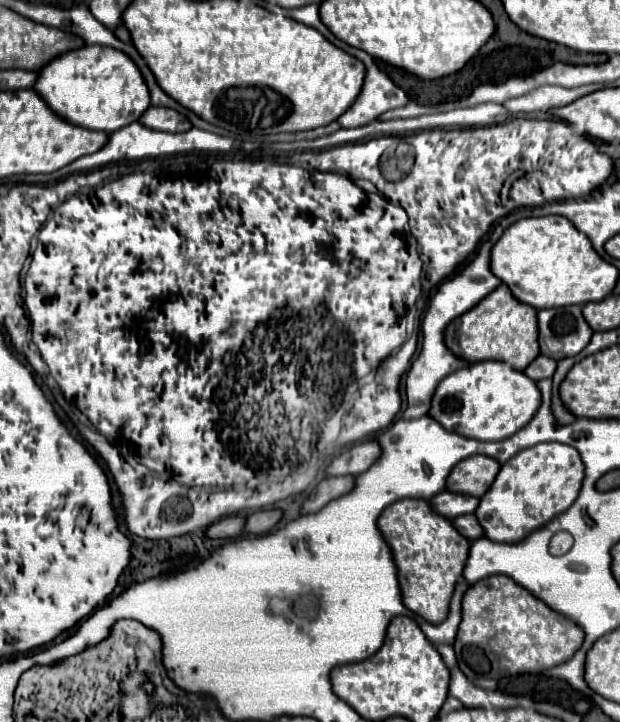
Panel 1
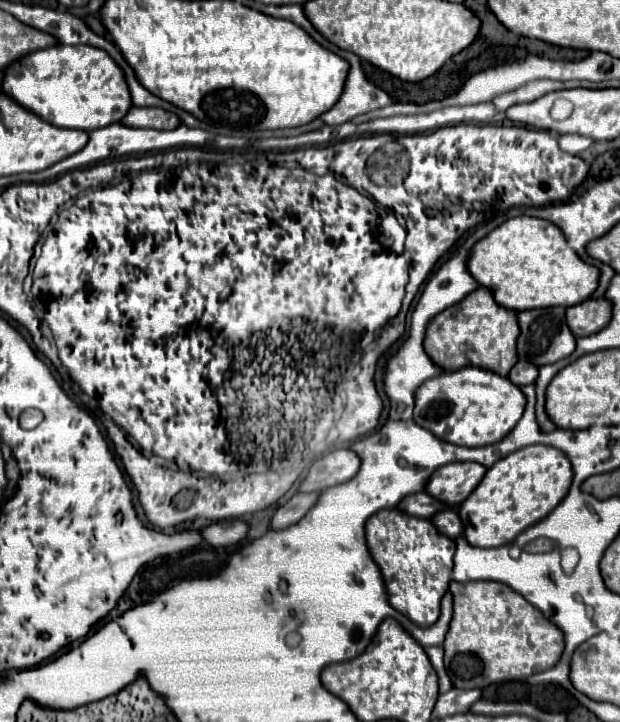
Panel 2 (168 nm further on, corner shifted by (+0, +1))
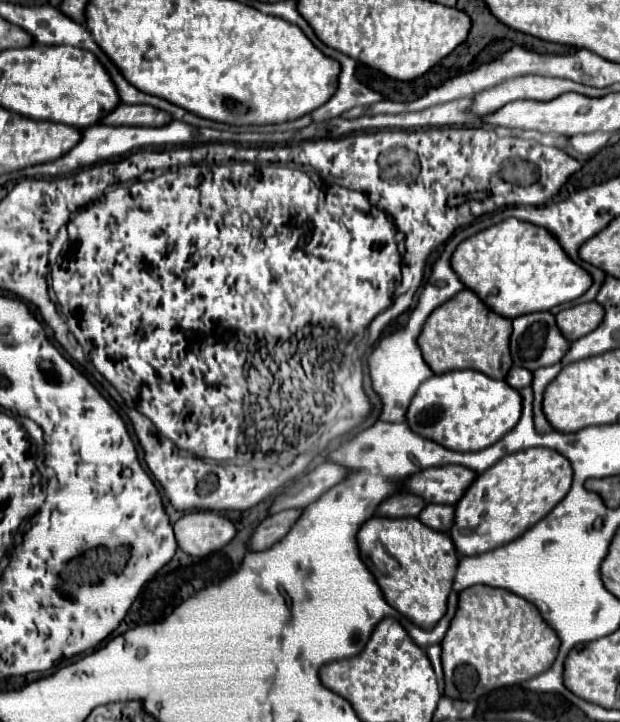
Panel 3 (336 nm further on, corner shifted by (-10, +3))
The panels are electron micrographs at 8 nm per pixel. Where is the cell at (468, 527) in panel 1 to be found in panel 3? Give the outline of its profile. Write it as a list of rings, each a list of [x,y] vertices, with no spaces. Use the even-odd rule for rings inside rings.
[[[427,505],[419,513],[419,519],[423,519],[427,527],[435,527],[435,531],[449,531],[453,525],[453,511],[453,505]]]

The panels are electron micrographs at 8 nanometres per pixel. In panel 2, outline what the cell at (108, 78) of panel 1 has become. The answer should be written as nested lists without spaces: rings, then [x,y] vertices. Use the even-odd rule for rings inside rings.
[[[57,45],[29,53],[5,69],[1,91],[57,127],[81,129],[87,133],[119,123],[129,113],[129,107],[133,107],[123,69],[109,53],[93,45]]]

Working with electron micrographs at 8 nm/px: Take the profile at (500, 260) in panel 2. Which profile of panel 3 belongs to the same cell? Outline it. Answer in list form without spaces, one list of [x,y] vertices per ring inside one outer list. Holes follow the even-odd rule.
[[[515,217],[463,239],[451,255],[451,269],[491,311],[509,319],[535,311],[549,311],[555,305],[573,301],[593,283],[585,269],[567,259],[549,231]]]

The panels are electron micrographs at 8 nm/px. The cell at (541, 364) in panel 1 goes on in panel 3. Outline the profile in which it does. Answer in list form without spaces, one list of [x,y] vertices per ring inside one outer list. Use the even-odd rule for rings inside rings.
[[[513,367],[507,377],[505,377],[505,383],[515,387],[515,389],[523,389],[523,387],[529,387],[531,385],[531,379],[533,375],[527,371],[527,369],[521,369],[521,367]]]

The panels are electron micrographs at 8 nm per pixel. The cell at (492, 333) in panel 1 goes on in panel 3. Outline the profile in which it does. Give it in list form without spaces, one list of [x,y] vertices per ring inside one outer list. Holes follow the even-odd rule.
[[[463,289],[429,315],[417,343],[425,363],[433,373],[445,373],[451,369],[475,369],[491,379],[503,379],[511,367],[509,335],[511,319],[489,311],[473,291]]]

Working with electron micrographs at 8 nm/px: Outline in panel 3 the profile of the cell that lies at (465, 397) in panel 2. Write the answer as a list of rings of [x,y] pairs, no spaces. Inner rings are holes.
[[[465,369],[465,371],[449,371],[443,375],[433,375],[425,383],[421,383],[415,397],[411,399],[411,405],[407,407],[405,417],[411,431],[423,435],[423,439],[431,439],[451,451],[465,453],[465,451],[481,451],[493,445],[495,441],[499,441],[507,431],[511,431],[511,427],[515,427],[519,415],[521,415],[521,395],[513,387],[509,387],[505,381],[489,379],[479,371]]]

